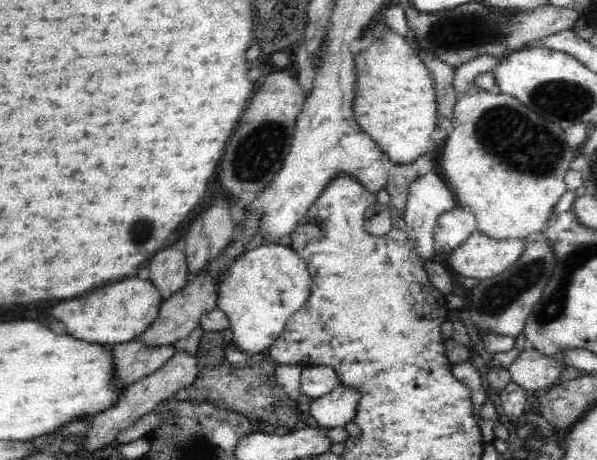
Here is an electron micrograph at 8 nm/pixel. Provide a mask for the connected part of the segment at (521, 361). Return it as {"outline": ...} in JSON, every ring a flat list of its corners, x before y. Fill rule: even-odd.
{"outline":[[529,348,508,367,513,383,516,383,523,391,537,391,549,389,561,374,564,366,557,364,555,360,549,360,544,355]]}

